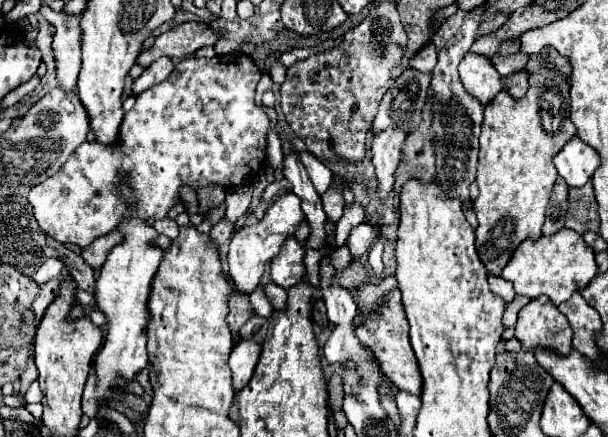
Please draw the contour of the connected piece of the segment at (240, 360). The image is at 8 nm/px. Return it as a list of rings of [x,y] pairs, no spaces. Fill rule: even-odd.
[[[242,340],[238,346],[232,348],[230,352],[230,370],[232,370],[232,384],[234,390],[240,390],[248,384],[248,380],[254,374],[254,368],[258,364],[262,346],[254,340]]]

